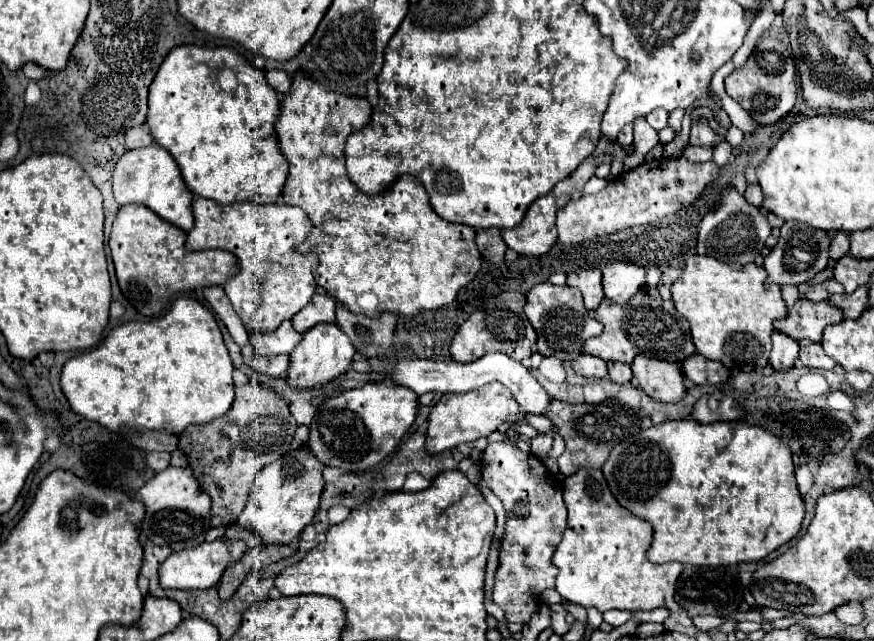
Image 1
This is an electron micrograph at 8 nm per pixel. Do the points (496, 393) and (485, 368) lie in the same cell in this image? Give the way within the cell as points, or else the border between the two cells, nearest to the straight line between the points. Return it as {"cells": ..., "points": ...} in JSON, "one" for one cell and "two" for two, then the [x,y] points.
{"cells":"two","points":[[439,395],[447,392],[469,392],[469,390],[482,388],[491,382],[500,382],[513,394],[515,400],[521,405],[522,412]]}

